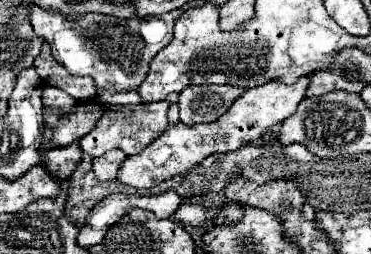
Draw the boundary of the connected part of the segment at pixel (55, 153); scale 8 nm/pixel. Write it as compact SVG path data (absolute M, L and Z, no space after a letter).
M44 126L42 146L38 150L40 166L44 166L46 172L52 174L52 178L58 178L58 180L70 178L72 170L76 170L76 164L82 160L82 154L84 154L84 150L80 148L80 140L72 142L68 146L50 148L52 134L54 134L54 130L50 126Z

